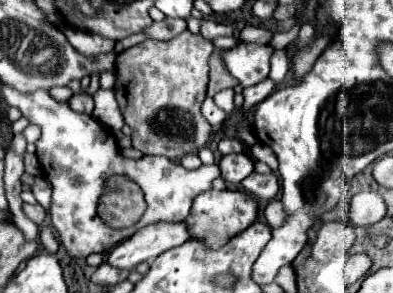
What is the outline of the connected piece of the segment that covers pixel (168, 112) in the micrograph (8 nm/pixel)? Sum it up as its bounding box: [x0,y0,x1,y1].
[114,31,216,161]

